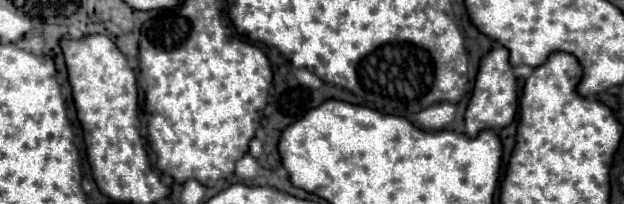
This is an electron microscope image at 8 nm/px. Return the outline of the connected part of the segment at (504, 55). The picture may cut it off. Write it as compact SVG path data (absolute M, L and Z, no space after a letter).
M494 48L488 54L482 56L472 98L468 102L466 114L464 114L464 134L476 136L480 130L488 128L504 128L514 120L518 108L518 96L516 96L516 78L512 74L512 66L508 62L508 50L506 48Z

